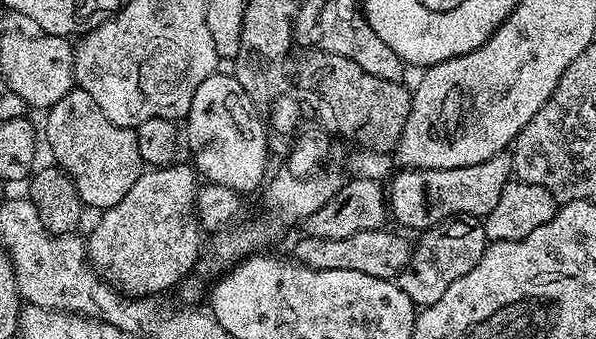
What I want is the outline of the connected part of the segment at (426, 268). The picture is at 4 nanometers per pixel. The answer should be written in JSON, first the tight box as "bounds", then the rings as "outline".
{"bounds":[398,216,489,308],"outline":[[[457,216],[440,222],[430,227],[415,239],[412,248],[412,259],[408,266],[398,276],[402,292],[406,292],[412,298],[412,303],[418,308],[423,308],[437,302],[478,260],[482,260],[482,252],[488,247],[489,241],[483,225],[471,216]]]}

